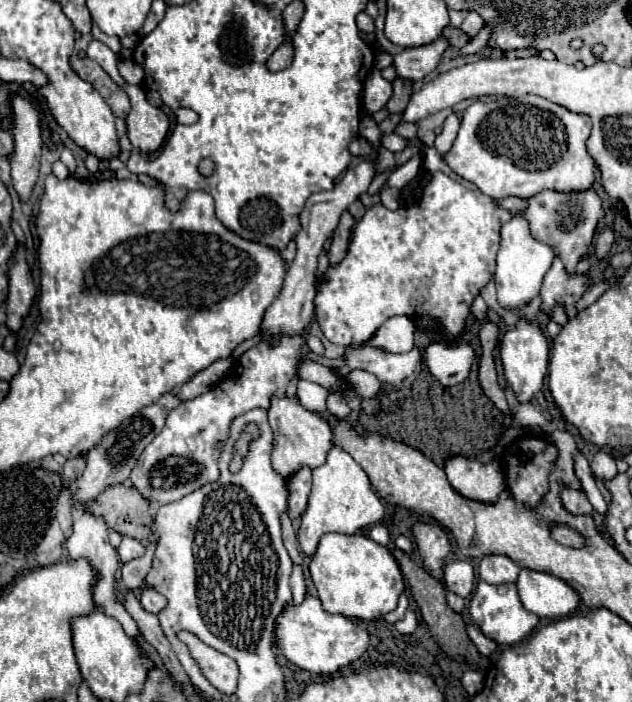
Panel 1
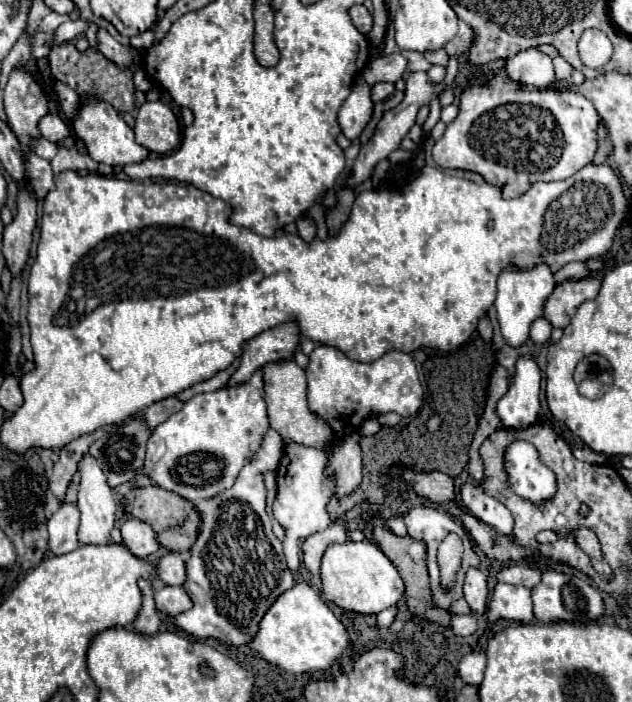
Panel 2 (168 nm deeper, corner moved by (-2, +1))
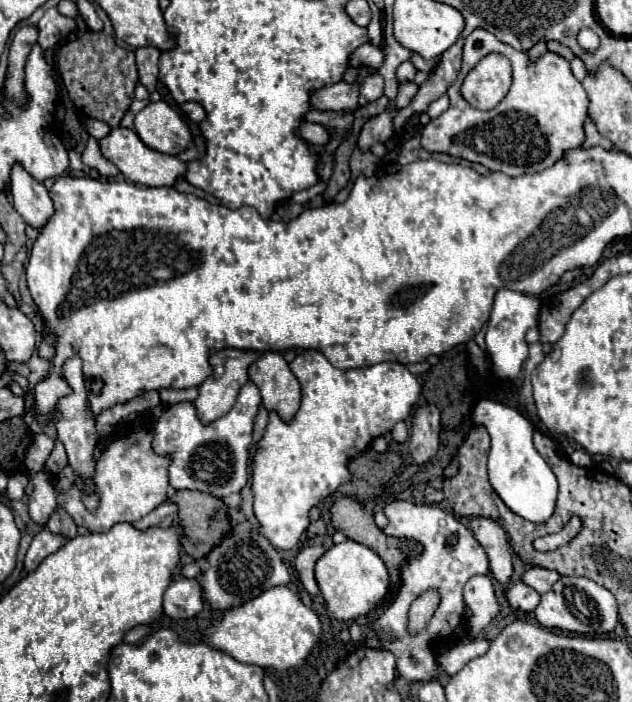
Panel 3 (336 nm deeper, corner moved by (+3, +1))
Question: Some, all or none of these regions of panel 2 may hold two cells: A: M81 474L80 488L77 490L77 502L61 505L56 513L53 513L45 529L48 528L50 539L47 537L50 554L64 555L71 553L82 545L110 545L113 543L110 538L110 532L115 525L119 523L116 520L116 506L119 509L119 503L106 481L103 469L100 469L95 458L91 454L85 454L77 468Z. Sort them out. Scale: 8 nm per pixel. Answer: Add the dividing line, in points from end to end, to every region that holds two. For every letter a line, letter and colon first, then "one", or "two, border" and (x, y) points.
A: two, border (76, 503), (80, 513), (76, 537), (81, 543)

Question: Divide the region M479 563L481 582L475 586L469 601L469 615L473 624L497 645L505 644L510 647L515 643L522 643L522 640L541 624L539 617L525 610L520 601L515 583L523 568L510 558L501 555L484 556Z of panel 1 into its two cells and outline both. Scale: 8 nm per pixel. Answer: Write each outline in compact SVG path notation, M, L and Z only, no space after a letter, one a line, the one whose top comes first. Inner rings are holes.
M501 555L484 556L479 563L479 578L492 585L516 583L523 569L510 558Z
M483 581L478 583L469 601L469 615L472 617L473 624L486 638L490 638L497 645L505 644L507 647L518 642L522 643L522 640L541 624L536 614L531 614L522 606L515 583L497 585Z

